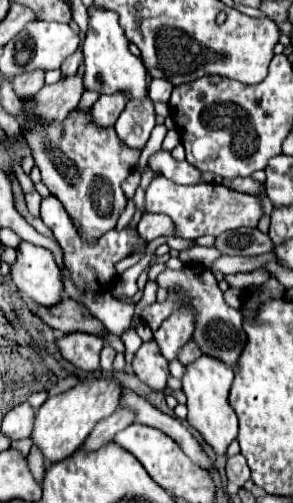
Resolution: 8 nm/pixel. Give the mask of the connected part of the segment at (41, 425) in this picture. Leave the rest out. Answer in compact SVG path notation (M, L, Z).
M94 378L94 380L82 380L74 388L50 396L42 408L36 412L32 442L42 450L48 464L60 462L74 454L86 440L86 436L92 432L96 422L110 416L120 406L122 396L122 384L118 380L108 378Z

